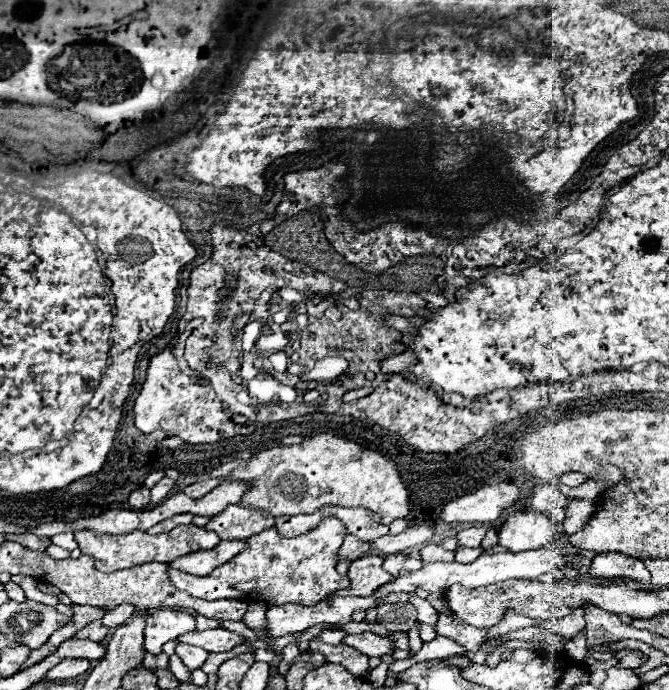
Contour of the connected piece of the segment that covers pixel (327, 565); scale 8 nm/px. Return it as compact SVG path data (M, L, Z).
M324 518L316 528L296 538L284 538L276 530L264 530L246 540L244 552L228 560L224 566L216 568L210 576L198 578L180 570L168 568L170 580L178 590L188 592L194 598L220 600L234 598L244 602L266 602L268 606L282 604L302 604L312 606L324 600L330 592L350 586L348 576L336 572L338 550L344 542L346 526L336 518Z

